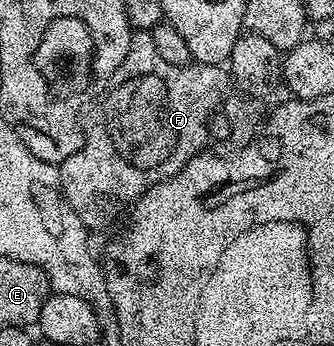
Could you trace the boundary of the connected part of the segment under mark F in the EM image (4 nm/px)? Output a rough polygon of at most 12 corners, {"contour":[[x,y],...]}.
{"contour":[[152,32],[83,117],[61,190],[105,229],[206,148],[231,77]]}

